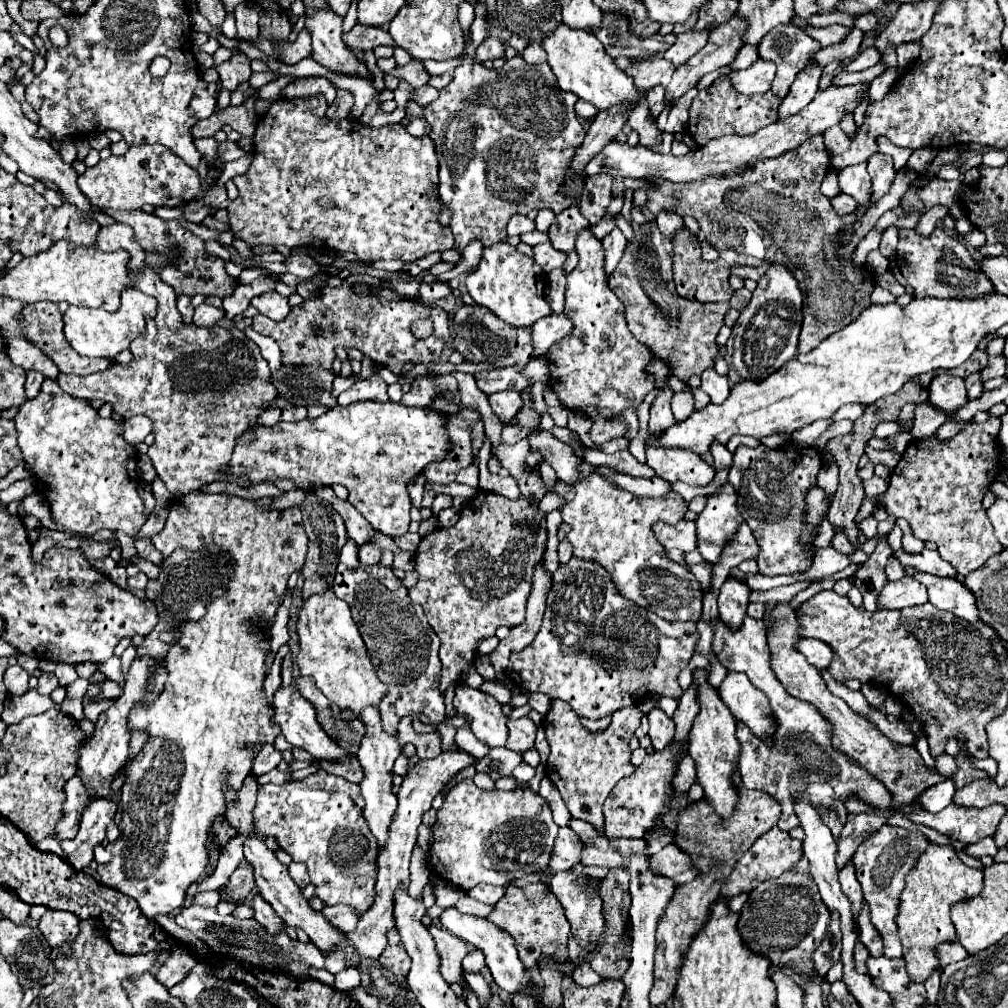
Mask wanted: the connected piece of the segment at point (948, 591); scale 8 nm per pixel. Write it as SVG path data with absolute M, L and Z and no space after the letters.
M914 573L916 581L920 581L928 589L928 601L944 611L950 611L956 617L966 621L980 621L976 613L976 599L964 585L952 577L936 577L930 573Z

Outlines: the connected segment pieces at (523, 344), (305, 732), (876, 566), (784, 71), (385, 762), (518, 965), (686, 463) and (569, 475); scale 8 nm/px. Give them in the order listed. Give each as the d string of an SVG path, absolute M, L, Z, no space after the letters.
M462 305L454 317L454 349L464 357L464 361L478 363L490 361L496 367L512 367L512 365L526 365L532 359L532 345L528 341L530 329L512 329L504 325L504 321L492 317L488 309L480 305Z
M280 685L276 689L276 693L274 693L274 717L272 719L282 727L282 735L286 737L286 741L292 747L306 749L314 759L348 759L348 757L352 757L344 747L334 743L324 733L324 729L316 721L316 711L314 711L312 703L308 699L304 699L298 693L298 689L294 689L294 687L282 687Z
M884 535L884 537L880 537L876 551L854 573L854 587L862 593L864 609L868 609L868 611L876 611L876 593L880 593L880 589L888 581L884 567L886 567L886 561L890 555L892 555L892 549Z
M778 25L764 35L758 45L758 53L766 61L776 63L776 77L772 81L772 93L780 99L786 97L800 65L808 59L808 53L816 53L822 45L812 41L800 27Z
M366 707L360 711L358 719L364 723L366 727L366 735L360 743L360 751L358 751L358 759L364 767L364 781L360 783L360 789L362 789L362 797L366 801L364 805L364 819L368 821L368 827L372 831L372 835L376 837L376 843L378 843L378 851L384 849L386 841L388 841L388 829L394 821L394 815L396 815L396 795L392 793L392 777L390 777L390 771L392 771L392 765L396 761L396 757L400 755L402 747L398 745L396 737L388 735L384 729L382 729L382 721L380 721L380 711L376 707Z
M454 907L446 909L440 917L440 923L456 937L460 937L462 941L466 941L468 945L480 949L484 955L486 955L486 965L494 977L494 983L504 989L506 993L514 995L522 989L536 989L536 983L532 981L532 977L528 975L528 971L524 969L522 961L518 959L518 951L514 947L514 941L512 937L508 937L508 933L500 933L500 929L492 929L492 925L488 925L486 919L480 919L480 917L470 917L470 915L464 915L460 911L456 911Z
M656 443L646 447L648 465L664 481L684 481L688 485L708 485L714 479L714 469L690 449L666 449Z
M534 431L528 437L528 441L552 465L552 469L556 471L560 481L564 481L564 483L576 483L578 481L576 467L582 463L582 459L578 459L566 443L562 443L560 439L556 439L548 431L542 431L542 433Z

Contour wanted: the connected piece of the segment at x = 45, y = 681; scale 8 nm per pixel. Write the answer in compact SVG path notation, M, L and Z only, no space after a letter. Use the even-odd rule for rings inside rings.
M42 673L38 679L38 691L44 695L50 695L58 687L58 679L54 677L54 681L50 681L50 675L54 675L54 673ZM50 683L54 683L54 689L50 689Z

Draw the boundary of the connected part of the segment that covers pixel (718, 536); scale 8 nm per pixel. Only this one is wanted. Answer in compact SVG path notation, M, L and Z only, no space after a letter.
M726 481L706 501L704 511L696 519L696 533L700 539L724 547L744 519L736 509L736 491Z

